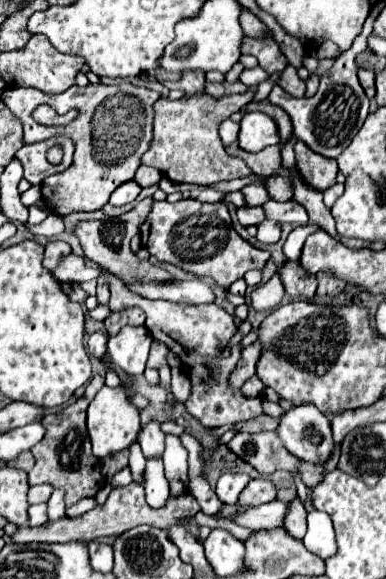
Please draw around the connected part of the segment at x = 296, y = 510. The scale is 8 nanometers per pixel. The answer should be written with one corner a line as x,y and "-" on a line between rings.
295,499
289,503
289,515
285,517
285,531
295,539
303,539
305,529
307,529
305,509
303,509
303,503
299,499

